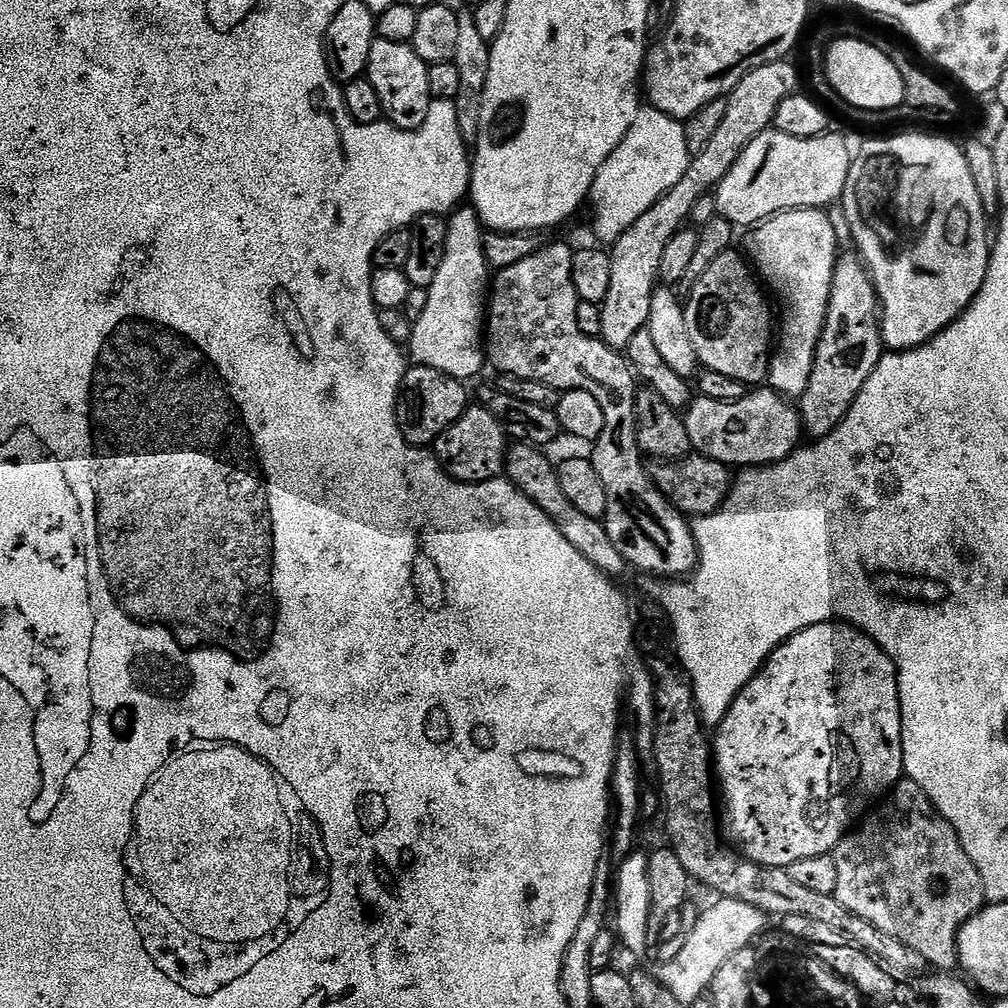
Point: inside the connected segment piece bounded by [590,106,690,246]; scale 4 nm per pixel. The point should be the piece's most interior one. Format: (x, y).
(650, 161)

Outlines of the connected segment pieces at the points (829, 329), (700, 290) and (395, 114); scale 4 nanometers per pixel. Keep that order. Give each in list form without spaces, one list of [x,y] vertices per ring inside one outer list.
[[[841,255],[836,262],[832,293],[824,323],[824,333],[816,347],[814,370],[806,390],[798,397],[800,423],[805,437],[813,441],[829,436],[846,418],[854,398],[862,390],[866,378],[885,355],[884,339],[880,337],[876,290],[859,255]]]
[[[736,250],[718,254],[718,258],[714,258],[714,262],[706,266],[706,274],[702,274],[700,281],[691,285],[689,292],[692,293],[689,294],[688,300],[686,299],[684,313],[686,327],[690,329],[690,339],[694,341],[694,350],[704,368],[714,370],[718,374],[726,374],[726,378],[736,380],[740,384],[760,386],[767,381],[768,365],[774,351],[774,316],[772,320],[772,308],[760,289],[761,281],[753,265],[745,260]]]
[[[376,39],[370,46],[370,62],[366,79],[374,86],[378,98],[382,102],[382,110],[387,123],[407,132],[417,132],[426,122],[426,114],[430,114],[433,99],[430,94],[429,65],[418,58],[411,44],[402,42],[386,42]]]

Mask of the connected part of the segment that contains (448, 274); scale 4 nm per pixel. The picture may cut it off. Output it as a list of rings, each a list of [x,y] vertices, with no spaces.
[[[471,206],[457,207],[447,217],[447,221],[448,233],[442,266],[438,266],[438,274],[427,289],[426,310],[422,318],[415,320],[412,325],[410,351],[417,365],[442,370],[442,374],[453,376],[455,380],[471,382],[486,368],[486,305],[490,300],[490,269],[484,253],[486,229],[480,222],[480,215]]]

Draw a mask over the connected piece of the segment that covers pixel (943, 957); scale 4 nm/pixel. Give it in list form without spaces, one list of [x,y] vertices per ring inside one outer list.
[[[901,778],[887,799],[836,845],[834,855],[838,866],[835,895],[850,914],[866,918],[866,922],[898,938],[898,942],[906,942],[910,950],[922,954],[929,966],[941,973],[951,973],[959,965],[960,927],[986,904],[982,874],[970,862],[970,854],[966,854],[954,826],[942,818],[918,782]]]

